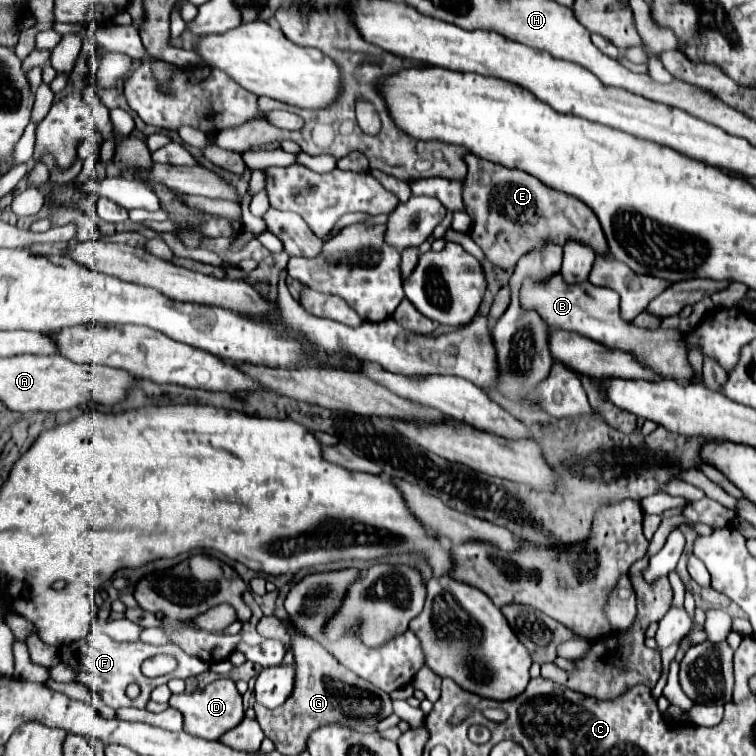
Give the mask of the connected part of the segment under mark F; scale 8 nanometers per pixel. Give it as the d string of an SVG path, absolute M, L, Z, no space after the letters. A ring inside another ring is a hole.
M98 620L94 622L92 626L92 632L90 636L86 636L84 640L80 640L80 648L78 648L78 656L80 656L80 668L76 668L78 672L78 678L80 682L84 682L92 692L98 692L104 702L112 708L120 708L120 706L134 706L134 708L146 708L146 704L150 702L150 692L160 686L160 684L166 684L168 680L172 678L192 678L192 676L198 676L202 672L208 670L208 664L204 660L198 660L194 656L188 656L180 646L168 642L168 644L162 644L162 646L154 646L154 644L144 644L144 642L116 642L112 640L108 634L104 634L100 630L100 624ZM156 654L172 654L176 660L178 660L178 668L162 678L146 678L140 670L142 662L146 658L152 658ZM132 682L138 682L142 692L136 700L130 700L126 696L126 686L132 684Z

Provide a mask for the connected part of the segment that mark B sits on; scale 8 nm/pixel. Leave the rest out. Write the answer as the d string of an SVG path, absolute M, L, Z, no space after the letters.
M556 274L548 278L546 282L526 280L526 284L520 290L520 302L524 308L534 308L536 312L540 312L540 316L548 322L550 328L578 332L596 342L602 342L604 346L632 352L646 366L656 368L656 372L664 374L666 378L672 378L678 382L688 382L692 378L692 366L686 360L686 348L682 344L682 334L674 330L662 330L662 328L642 330L642 328L636 328L624 322L618 314L620 298L610 288L592 286L588 280L582 284L568 286L562 280L562 276Z

